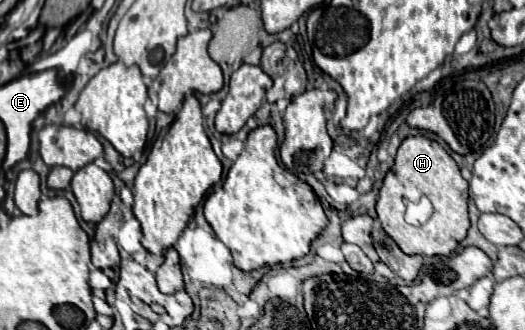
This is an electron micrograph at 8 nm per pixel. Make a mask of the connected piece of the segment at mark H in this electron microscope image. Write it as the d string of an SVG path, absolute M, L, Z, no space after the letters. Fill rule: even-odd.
M427 136L405 138L397 150L395 164L387 172L387 178L381 186L381 194L377 200L377 214L383 230L399 244L399 248L405 254L449 256L467 236L469 230L467 180L461 176L457 162L435 140ZM405 184L413 184L417 186L419 192L425 194L417 203L407 199L406 211L403 206Z

